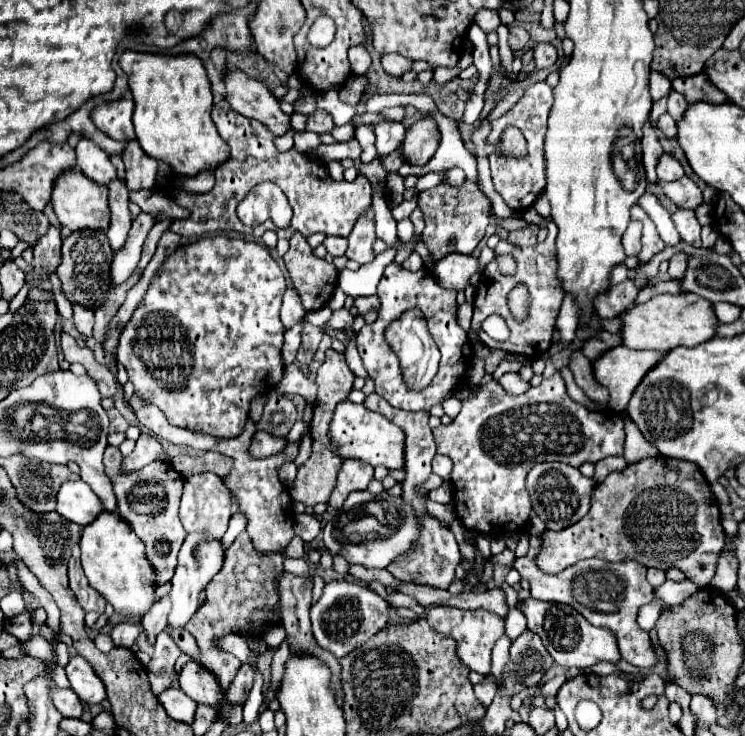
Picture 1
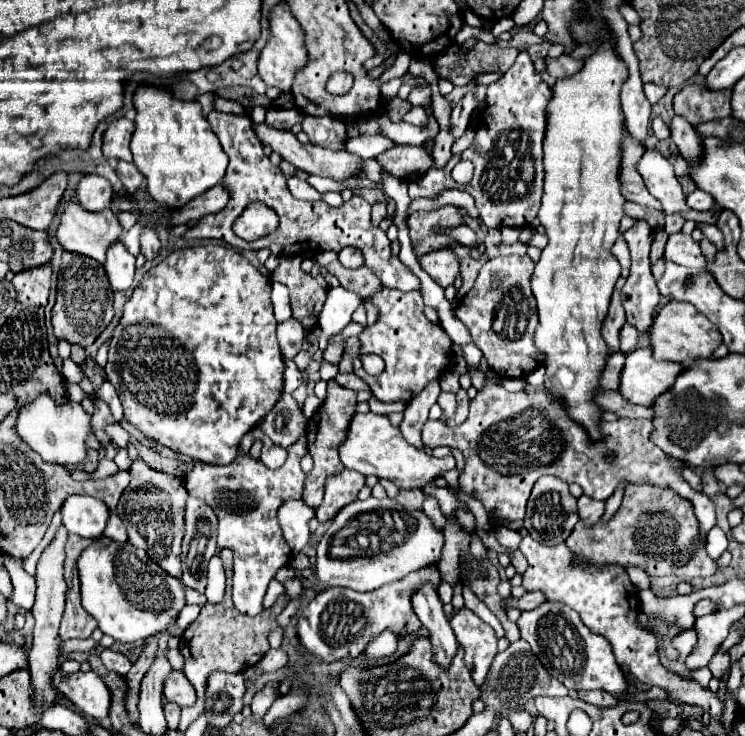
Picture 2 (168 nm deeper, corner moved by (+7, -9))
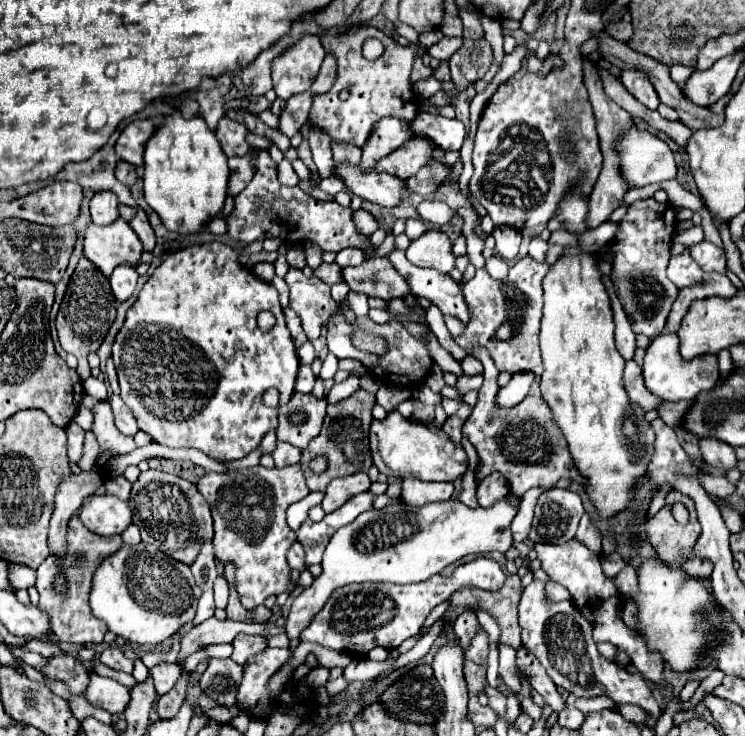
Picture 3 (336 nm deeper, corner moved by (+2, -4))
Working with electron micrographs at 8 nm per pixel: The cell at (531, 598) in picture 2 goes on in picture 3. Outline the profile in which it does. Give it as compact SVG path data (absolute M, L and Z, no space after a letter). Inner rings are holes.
M547 582L545 584L545 596L547 596L547 600L551 600L551 602L559 602L559 600L571 600L571 594L563 588L563 586L559 586L559 584L555 584L555 582Z

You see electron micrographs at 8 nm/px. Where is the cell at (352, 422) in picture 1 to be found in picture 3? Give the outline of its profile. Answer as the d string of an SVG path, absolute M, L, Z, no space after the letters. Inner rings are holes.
M389 412L385 420L373 420L369 432L369 448L373 464L383 474L395 474L401 478L419 478L423 482L453 482L467 470L467 454L463 446L453 444L443 430L429 428L425 424L413 424L399 412Z

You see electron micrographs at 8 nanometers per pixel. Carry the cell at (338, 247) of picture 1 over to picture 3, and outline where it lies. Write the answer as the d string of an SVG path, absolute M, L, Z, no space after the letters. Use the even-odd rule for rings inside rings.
M369 258L357 268L343 268L341 274L353 292L371 298L389 300L411 294L405 278L399 276L387 258Z

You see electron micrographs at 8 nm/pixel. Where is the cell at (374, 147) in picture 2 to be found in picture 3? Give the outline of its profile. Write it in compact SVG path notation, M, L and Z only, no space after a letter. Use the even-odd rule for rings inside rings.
M419 112L415 122L409 124L413 134L429 136L441 150L459 150L465 138L465 126L459 118L443 118L429 112Z

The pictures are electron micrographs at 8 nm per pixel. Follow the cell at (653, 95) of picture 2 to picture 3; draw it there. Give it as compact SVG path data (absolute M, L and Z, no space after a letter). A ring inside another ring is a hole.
M671 66L671 80L673 82L677 82L677 86L679 88L683 88L683 82L691 76L691 68L687 68L687 66Z

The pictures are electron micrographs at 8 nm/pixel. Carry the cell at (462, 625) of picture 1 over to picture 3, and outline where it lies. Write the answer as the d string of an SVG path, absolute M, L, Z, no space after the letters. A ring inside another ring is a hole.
M479 626L477 634L469 642L469 648L465 650L465 658L475 664L483 664L487 660L487 638L489 634L483 630L483 626Z

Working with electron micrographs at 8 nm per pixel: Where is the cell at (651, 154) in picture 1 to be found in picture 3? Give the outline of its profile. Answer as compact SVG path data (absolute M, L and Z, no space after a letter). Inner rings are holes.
M621 70L621 82L623 86L649 110L657 110L659 106L659 96L653 88L653 84L649 82L647 74L641 70Z

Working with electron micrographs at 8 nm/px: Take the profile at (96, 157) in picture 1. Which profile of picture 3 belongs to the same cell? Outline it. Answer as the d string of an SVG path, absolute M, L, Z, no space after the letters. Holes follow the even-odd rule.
M99 190L99 194L93 194L91 202L89 202L89 208L91 208L91 220L99 226L103 224L111 224L117 216L119 216L119 210L117 210L117 198L115 194L107 194L107 190Z

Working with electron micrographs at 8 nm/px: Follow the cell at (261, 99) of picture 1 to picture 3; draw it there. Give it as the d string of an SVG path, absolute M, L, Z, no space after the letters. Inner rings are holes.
M339 166L333 170L333 174L345 182L351 194L379 206L393 208L405 194L403 182L399 178L387 172L377 172L375 168L361 170L359 166Z

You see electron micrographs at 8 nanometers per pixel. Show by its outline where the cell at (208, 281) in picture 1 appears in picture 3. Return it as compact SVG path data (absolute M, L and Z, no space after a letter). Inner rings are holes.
M221 242L195 244L195 246L189 246L189 248L177 250L177 252L169 254L155 268L155 272L149 276L149 280L141 288L135 304L129 308L125 324L115 338L113 362L115 362L115 368L117 368L117 376L119 376L121 398L127 404L127 408L133 412L141 430L145 430L159 444L167 444L171 448L197 448L197 450L205 452L207 456L211 456L215 460L239 460L239 458L247 456L251 450L255 450L259 446L265 432L277 428L277 410L263 404L263 394L269 388L277 388L279 390L279 406L287 404L291 394L293 394L295 376L297 376L297 370L299 370L297 350L295 350L291 334L285 326L285 318L283 318L283 310L279 306L279 296L277 296L275 286L257 278L247 266L243 266L239 262L239 252L235 252L231 246L221 244ZM263 310L271 310L277 318L273 330L267 332L267 334L257 328L257 314L263 312Z

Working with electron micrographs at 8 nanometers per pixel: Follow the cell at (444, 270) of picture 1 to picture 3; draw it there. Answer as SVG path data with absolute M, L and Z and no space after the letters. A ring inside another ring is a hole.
M429 228L423 236L413 240L405 250L407 260L419 268L435 268L449 274L455 268L455 256L451 252L451 242L439 228Z

